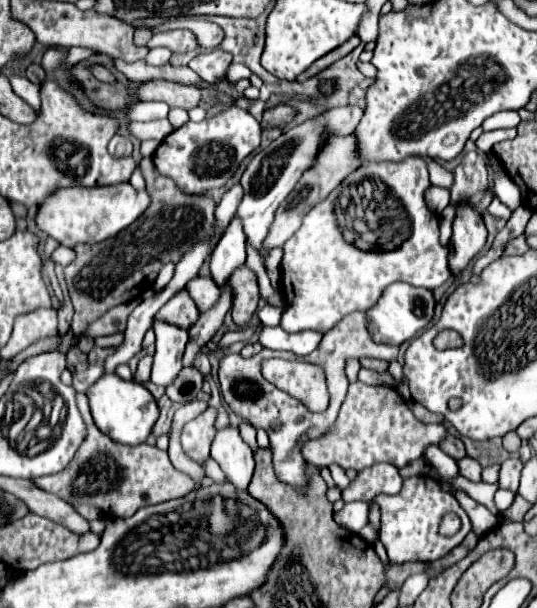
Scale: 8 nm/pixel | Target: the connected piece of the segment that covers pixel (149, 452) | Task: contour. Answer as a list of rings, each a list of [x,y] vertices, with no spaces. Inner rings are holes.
[[[77,394],[77,408],[87,426],[87,436],[63,472],[33,480],[33,484],[37,484],[41,490],[57,494],[71,506],[91,504],[107,516],[129,518],[143,506],[153,506],[159,502],[187,496],[195,488],[193,480],[183,472],[177,472],[169,462],[167,452],[159,450],[157,446],[125,446],[105,436],[91,418],[89,398],[86,394]]]

